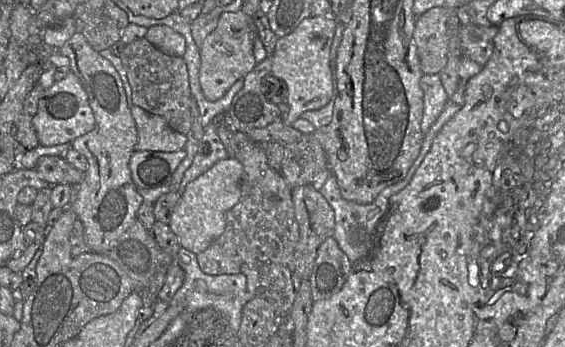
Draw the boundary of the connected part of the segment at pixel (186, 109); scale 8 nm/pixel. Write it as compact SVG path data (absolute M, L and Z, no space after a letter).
M145 37L125 45L120 53L120 59L131 87L133 105L163 117L173 130L186 136L190 135L192 126L191 92L184 59L164 54Z

